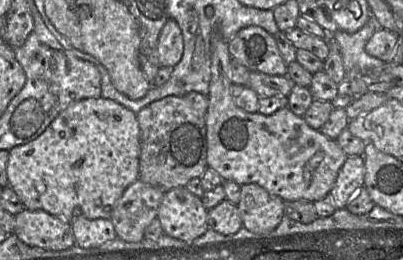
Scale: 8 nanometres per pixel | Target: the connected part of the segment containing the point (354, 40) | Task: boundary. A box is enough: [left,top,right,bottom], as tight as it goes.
[333,16,387,97]

